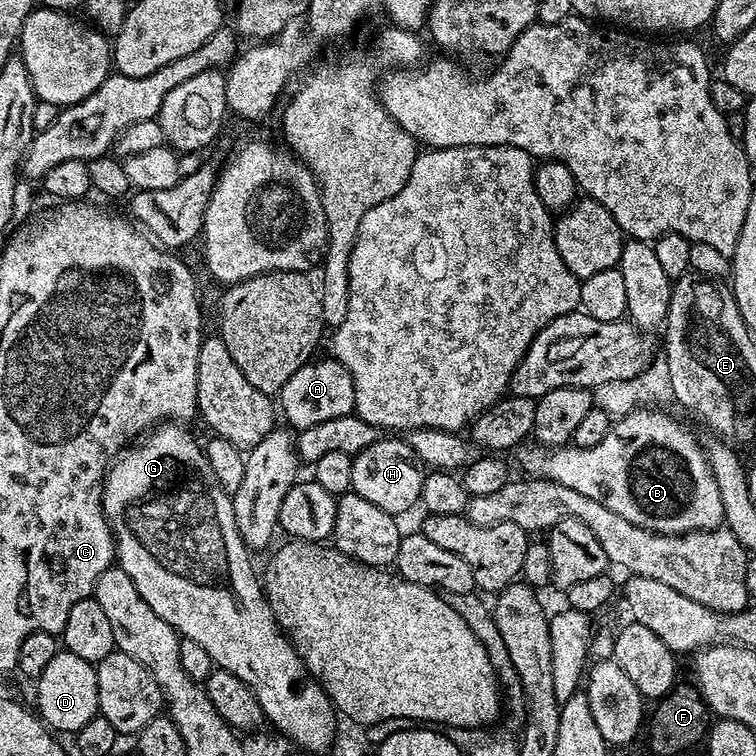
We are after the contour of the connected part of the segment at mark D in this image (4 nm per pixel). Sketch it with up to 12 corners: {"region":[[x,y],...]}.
{"region":[[57,650],[35,711],[74,734],[99,713],[96,665]]}

